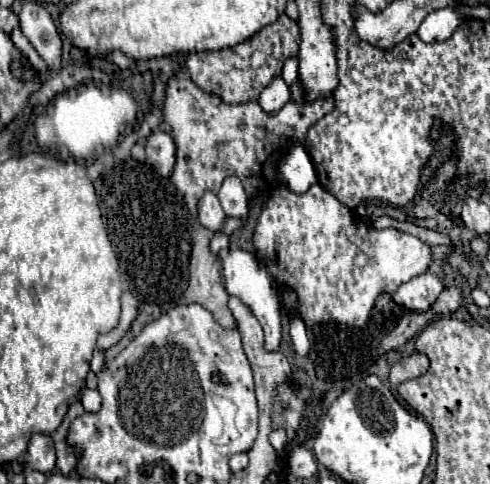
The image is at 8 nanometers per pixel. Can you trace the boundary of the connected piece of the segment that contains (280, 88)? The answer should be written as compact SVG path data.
M274 79L270 87L266 87L262 93L260 93L260 107L266 111L266 113L276 113L280 111L286 103L290 101L290 89L288 85L284 83L284 79Z

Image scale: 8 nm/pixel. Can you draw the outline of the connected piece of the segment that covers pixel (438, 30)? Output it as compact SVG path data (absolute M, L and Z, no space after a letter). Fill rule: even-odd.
M444 7L438 11L432 11L424 17L420 25L420 39L426 43L446 41L462 23L466 15L462 15L456 7Z

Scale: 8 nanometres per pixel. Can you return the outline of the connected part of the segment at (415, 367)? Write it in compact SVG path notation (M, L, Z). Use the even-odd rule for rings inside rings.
M414 353L406 359L400 359L398 363L394 363L394 367L390 369L390 387L392 391L402 383L402 381L408 381L408 379L414 379L414 377L420 377L428 371L428 357L424 353Z

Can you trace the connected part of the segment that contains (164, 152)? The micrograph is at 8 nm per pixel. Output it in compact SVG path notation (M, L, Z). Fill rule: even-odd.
M154 131L146 139L146 161L154 167L154 171L162 177L168 177L174 169L176 159L176 147L168 133Z

